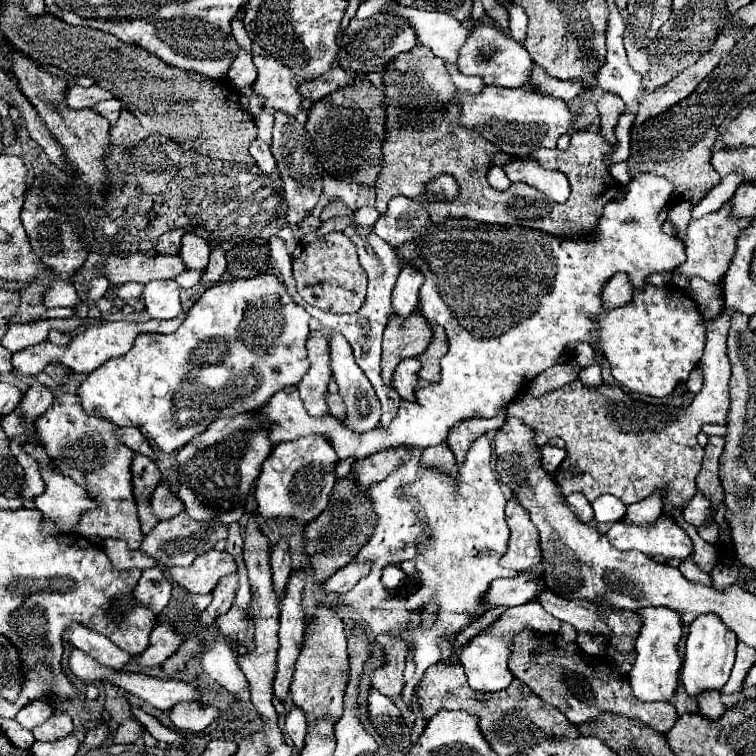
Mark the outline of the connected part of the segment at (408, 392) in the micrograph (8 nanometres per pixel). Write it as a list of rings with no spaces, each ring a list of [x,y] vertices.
[[[408,358],[408,360],[404,360],[396,366],[394,388],[396,388],[396,392],[400,394],[402,400],[416,402],[414,388],[416,388],[416,382],[418,382],[418,370],[420,370],[420,360],[418,358]]]

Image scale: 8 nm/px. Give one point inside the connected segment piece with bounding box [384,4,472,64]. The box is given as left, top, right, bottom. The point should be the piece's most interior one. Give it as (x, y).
(439, 31)

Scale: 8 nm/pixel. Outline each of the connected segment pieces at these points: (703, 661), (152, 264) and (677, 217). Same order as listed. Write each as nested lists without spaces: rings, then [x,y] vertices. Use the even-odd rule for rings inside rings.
[[[702,614],[696,618],[686,636],[686,652],[684,664],[680,670],[680,682],[690,698],[696,698],[708,690],[722,690],[730,678],[730,670],[734,666],[734,650],[736,650],[736,636],[720,622],[720,618],[712,614]]]
[[[110,254],[102,262],[102,274],[116,286],[124,282],[146,284],[152,280],[168,280],[180,272],[184,272],[184,262],[180,262],[180,256],[130,254],[128,258],[122,258]]]
[[[682,200],[674,206],[674,216],[668,218],[668,222],[678,228],[678,238],[680,240],[686,240],[686,228],[688,228],[688,222],[692,220],[692,216],[690,216],[692,206],[694,206],[692,200]]]

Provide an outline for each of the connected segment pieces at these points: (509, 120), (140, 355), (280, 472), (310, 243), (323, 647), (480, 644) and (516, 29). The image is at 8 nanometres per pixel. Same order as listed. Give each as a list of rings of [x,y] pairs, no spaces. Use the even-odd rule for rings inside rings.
[[[484,86],[480,94],[458,92],[456,104],[460,108],[460,126],[476,130],[488,142],[512,156],[530,154],[540,146],[556,148],[556,140],[562,134],[572,134],[572,114],[564,102],[524,88]]]
[[[264,274],[248,280],[220,282],[202,294],[176,332],[140,334],[128,354],[112,358],[100,370],[92,372],[78,388],[82,410],[106,418],[116,426],[136,426],[150,434],[162,452],[176,452],[194,434],[204,432],[210,422],[256,410],[276,390],[298,386],[308,370],[308,320],[310,314],[292,302],[276,276]]]
[[[304,436],[296,442],[284,442],[280,446],[274,446],[270,456],[264,460],[262,472],[256,480],[256,512],[264,520],[294,518],[298,520],[298,524],[312,522],[328,506],[328,494],[336,482],[336,462],[338,458],[324,436]]]
[[[308,232],[292,254],[292,276],[296,280],[298,294],[308,304],[324,312],[352,314],[364,304],[368,276],[358,262],[356,246],[342,232],[330,232],[322,238],[318,238],[314,232]]]
[[[326,604],[316,606],[316,620],[312,620],[306,630],[306,642],[302,646],[302,654],[296,662],[296,674],[290,684],[292,700],[306,714],[306,724],[314,726],[318,720],[328,718],[330,722],[338,722],[342,716],[342,698],[348,682],[348,652],[344,638],[344,624],[336,618],[336,612]]]
[[[528,602],[522,606],[514,606],[502,612],[502,616],[482,634],[474,636],[470,640],[470,644],[464,648],[464,652],[460,655],[460,661],[464,668],[468,684],[474,690],[480,692],[498,692],[510,686],[514,676],[508,670],[508,658],[510,658],[510,646],[514,644],[514,638],[524,632],[524,630],[532,630],[532,632],[560,632],[560,620],[552,618],[538,602]]]
[[[508,4],[508,14],[510,14],[510,36],[516,38],[516,42],[524,44],[524,34],[526,34],[526,26],[528,26],[528,18],[524,14],[524,10],[520,10],[518,4]]]

